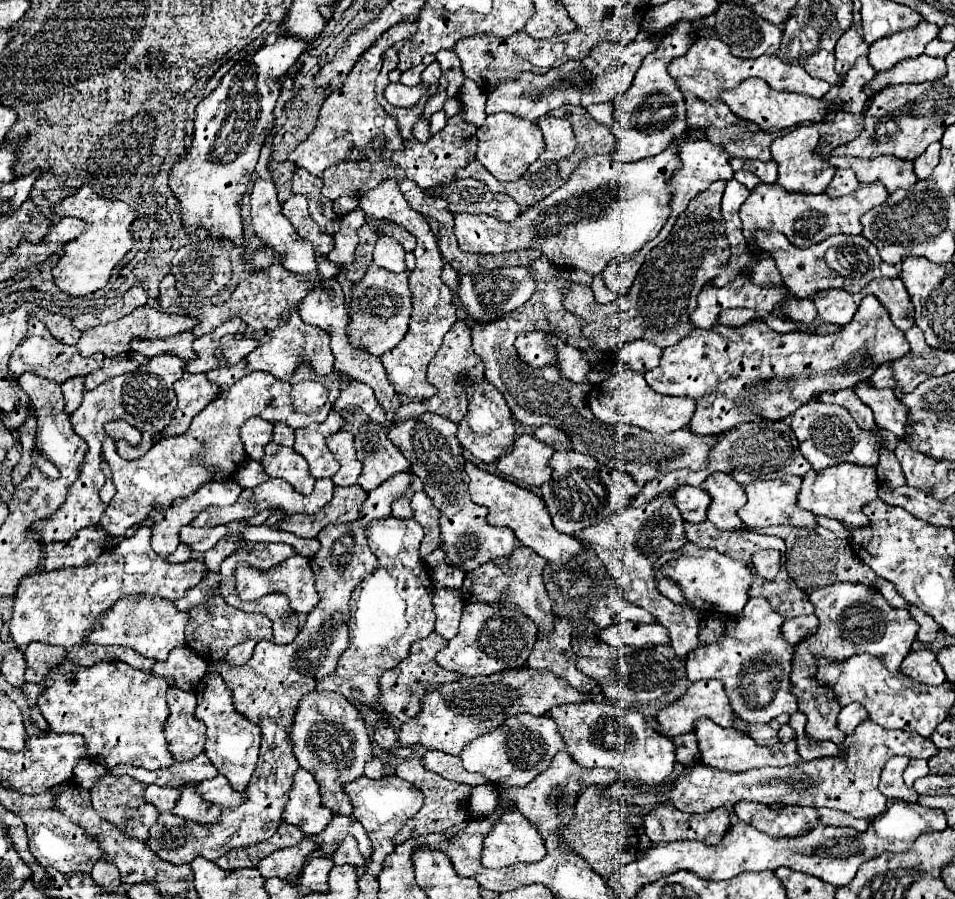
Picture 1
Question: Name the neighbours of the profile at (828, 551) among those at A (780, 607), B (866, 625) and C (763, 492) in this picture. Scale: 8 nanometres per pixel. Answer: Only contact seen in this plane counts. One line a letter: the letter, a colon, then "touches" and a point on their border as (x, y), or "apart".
A: touches (793, 578)
B: touches (862, 584)
C: touches (779, 525)

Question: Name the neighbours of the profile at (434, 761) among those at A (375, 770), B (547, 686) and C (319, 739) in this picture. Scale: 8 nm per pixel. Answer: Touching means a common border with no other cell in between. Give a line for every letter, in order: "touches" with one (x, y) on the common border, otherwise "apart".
A: apart
B: touches (444, 752)
C: apart

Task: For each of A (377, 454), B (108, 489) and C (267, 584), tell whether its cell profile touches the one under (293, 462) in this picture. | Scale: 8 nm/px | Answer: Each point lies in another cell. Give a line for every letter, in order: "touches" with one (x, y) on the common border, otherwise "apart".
A: apart
B: apart
C: apart

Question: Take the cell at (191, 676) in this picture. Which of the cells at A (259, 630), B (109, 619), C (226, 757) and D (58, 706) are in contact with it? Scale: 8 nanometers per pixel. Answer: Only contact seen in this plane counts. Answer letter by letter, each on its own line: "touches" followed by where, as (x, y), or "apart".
A: touches (197, 653)
B: touches (170, 652)
C: touches (199, 682)
D: touches (161, 676)

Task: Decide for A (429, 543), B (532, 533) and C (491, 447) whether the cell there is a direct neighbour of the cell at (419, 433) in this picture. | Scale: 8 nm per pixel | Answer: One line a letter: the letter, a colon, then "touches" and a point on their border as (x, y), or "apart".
A: touches (439, 515)
B: touches (486, 507)
C: touches (457, 438)

